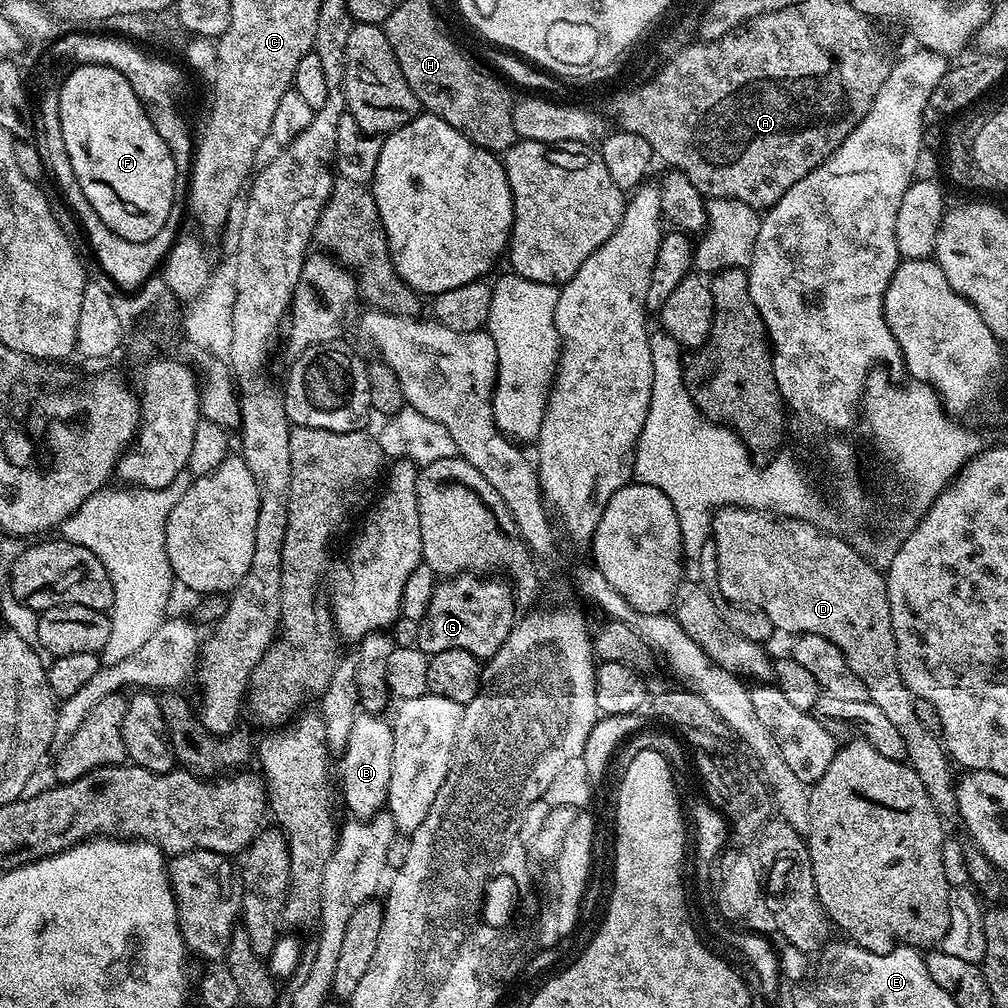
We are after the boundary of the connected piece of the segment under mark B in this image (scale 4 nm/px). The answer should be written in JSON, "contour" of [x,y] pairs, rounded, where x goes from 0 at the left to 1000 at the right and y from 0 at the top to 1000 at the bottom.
{"contour":[[[358,708],[351,716],[347,736],[335,754],[335,782],[341,785],[341,798],[355,813],[367,813],[382,805],[387,784],[387,756],[391,752],[389,719],[377,708]]]}

